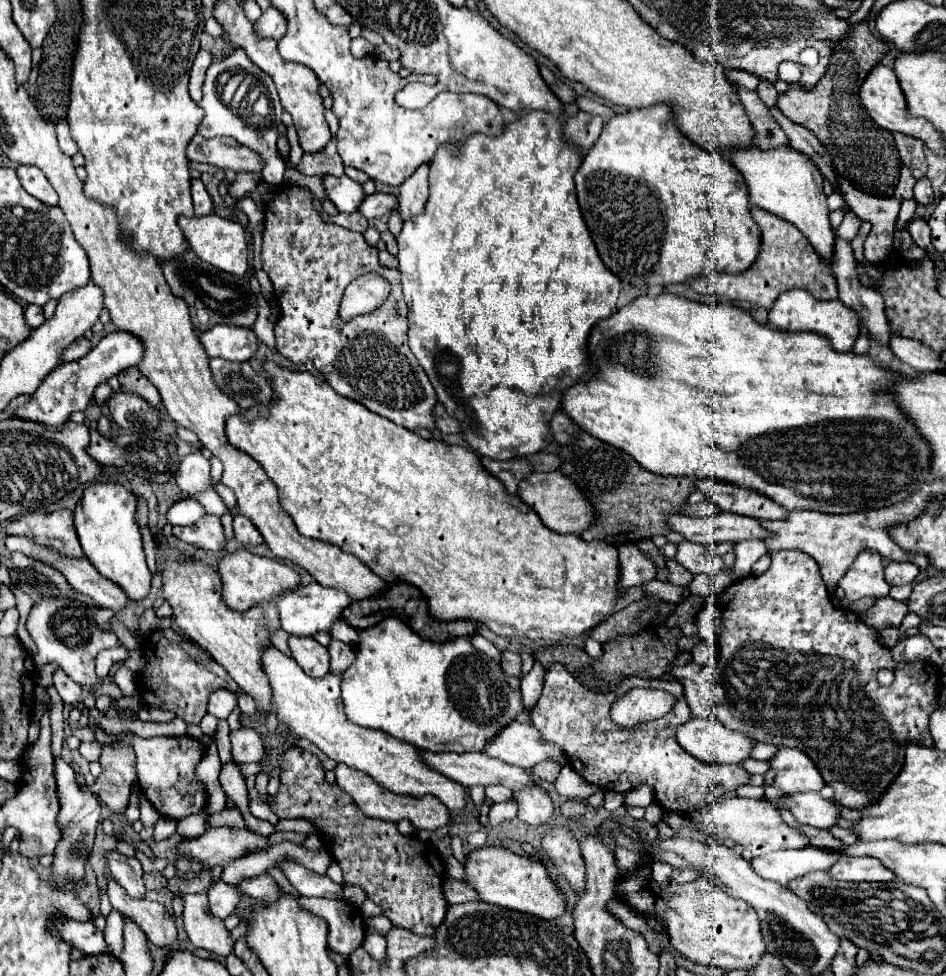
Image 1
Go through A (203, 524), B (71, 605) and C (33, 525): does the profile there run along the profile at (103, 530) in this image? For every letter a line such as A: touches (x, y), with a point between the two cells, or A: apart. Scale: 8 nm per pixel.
A: apart
B: apart
C: touches (77, 534)

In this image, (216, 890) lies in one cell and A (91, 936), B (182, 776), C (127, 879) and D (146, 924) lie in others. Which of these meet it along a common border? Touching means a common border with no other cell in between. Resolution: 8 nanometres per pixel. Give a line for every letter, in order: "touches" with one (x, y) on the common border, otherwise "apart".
A: apart
B: apart
C: apart
D: apart

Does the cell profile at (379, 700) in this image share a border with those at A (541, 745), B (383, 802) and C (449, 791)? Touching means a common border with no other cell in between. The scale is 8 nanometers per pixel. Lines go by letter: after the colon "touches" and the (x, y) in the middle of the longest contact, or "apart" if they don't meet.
A: touches (496, 733)
B: apart
C: touches (370, 727)

